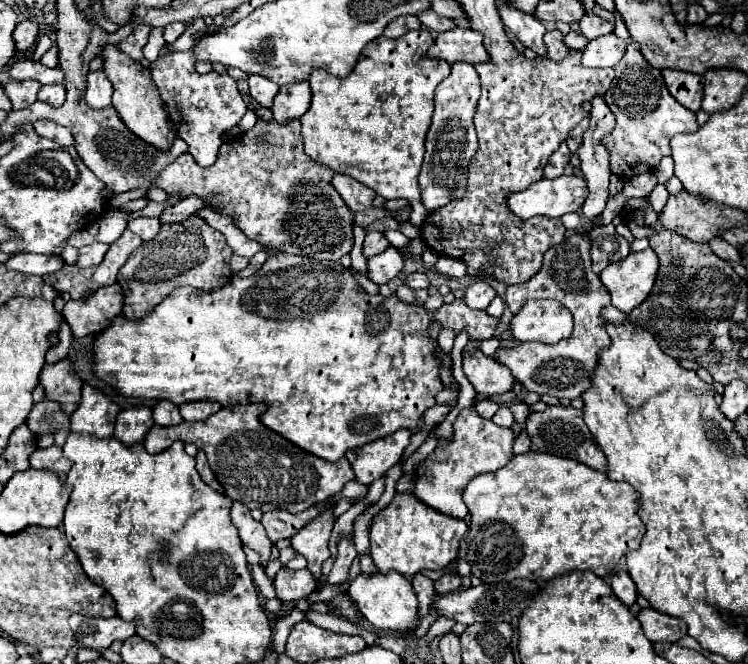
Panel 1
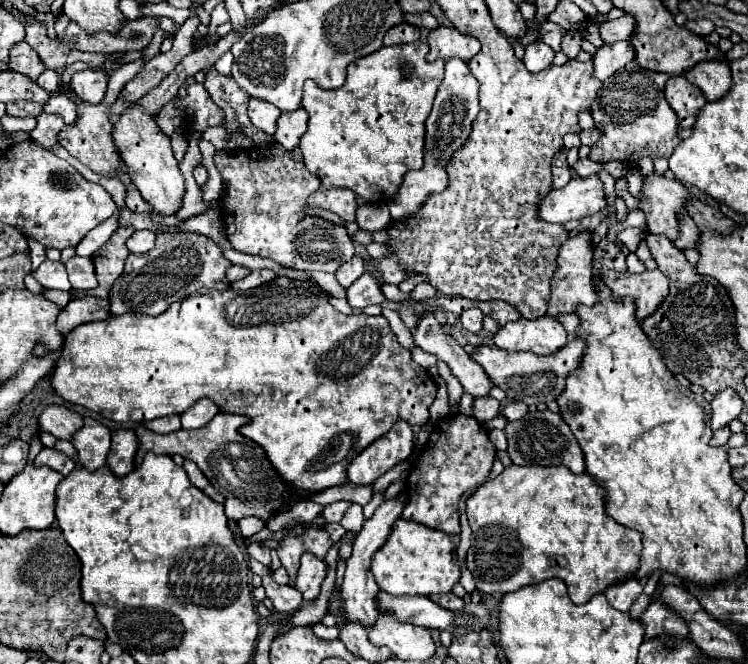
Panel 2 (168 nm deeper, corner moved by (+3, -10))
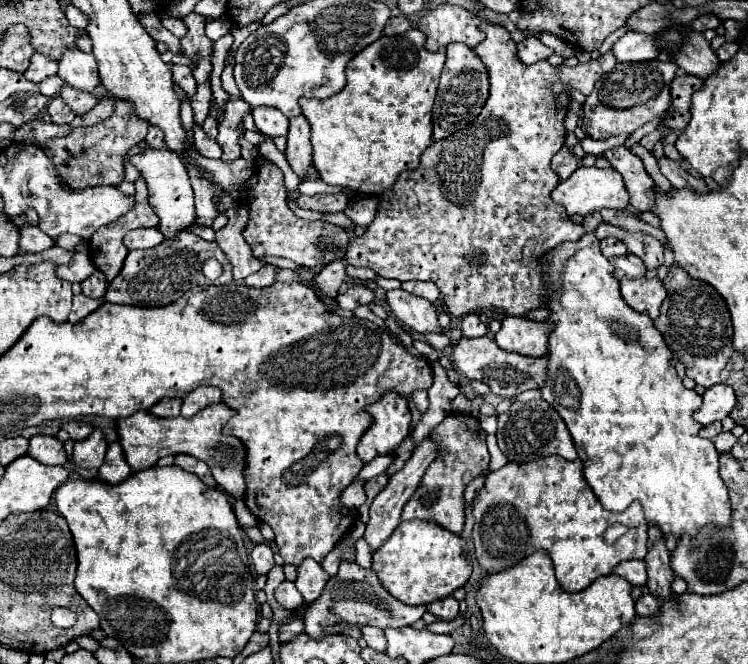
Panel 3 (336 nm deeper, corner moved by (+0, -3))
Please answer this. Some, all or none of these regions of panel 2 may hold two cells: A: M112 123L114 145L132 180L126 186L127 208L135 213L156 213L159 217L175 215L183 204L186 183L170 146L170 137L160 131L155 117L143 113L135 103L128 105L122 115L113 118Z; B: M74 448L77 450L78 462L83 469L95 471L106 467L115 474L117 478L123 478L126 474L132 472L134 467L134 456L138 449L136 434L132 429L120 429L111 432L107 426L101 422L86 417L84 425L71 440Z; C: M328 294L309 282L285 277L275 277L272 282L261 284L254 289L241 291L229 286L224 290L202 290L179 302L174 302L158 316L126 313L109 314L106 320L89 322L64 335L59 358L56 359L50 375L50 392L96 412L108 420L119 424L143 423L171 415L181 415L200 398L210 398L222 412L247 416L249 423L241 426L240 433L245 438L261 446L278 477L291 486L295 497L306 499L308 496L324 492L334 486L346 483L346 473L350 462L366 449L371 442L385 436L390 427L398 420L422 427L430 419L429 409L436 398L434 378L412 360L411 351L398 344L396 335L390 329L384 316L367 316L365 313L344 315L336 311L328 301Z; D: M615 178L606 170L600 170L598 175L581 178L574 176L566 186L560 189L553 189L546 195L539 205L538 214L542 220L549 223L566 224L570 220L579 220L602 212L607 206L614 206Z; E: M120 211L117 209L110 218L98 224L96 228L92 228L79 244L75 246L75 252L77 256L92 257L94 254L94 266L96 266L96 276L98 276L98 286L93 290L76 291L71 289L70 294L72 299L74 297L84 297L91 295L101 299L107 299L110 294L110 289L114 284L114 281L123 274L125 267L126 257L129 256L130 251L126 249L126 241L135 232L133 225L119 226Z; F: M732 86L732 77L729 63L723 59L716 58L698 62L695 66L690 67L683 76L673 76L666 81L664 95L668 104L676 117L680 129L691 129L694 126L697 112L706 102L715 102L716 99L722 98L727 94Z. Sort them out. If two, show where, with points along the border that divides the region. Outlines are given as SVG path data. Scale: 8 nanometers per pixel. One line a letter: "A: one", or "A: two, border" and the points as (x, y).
A: two, border (133, 182), (141, 198), (150, 207), (151, 212)
B: two, border (112, 432), (110, 434), (110, 448), (105, 459), (106, 464)
C: one
D: two, border (596, 175), (603, 183), (603, 190), (606, 194), (608, 205)
E: two, border (119, 227), (106, 240), (93, 253)
F: two, border (683, 77), (693, 83), (703, 93), (706, 101)

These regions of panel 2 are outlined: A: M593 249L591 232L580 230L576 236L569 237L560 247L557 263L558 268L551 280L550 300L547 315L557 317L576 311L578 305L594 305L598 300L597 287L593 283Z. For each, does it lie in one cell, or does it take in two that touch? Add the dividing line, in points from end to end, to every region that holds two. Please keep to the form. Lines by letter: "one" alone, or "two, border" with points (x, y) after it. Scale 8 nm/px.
A: one

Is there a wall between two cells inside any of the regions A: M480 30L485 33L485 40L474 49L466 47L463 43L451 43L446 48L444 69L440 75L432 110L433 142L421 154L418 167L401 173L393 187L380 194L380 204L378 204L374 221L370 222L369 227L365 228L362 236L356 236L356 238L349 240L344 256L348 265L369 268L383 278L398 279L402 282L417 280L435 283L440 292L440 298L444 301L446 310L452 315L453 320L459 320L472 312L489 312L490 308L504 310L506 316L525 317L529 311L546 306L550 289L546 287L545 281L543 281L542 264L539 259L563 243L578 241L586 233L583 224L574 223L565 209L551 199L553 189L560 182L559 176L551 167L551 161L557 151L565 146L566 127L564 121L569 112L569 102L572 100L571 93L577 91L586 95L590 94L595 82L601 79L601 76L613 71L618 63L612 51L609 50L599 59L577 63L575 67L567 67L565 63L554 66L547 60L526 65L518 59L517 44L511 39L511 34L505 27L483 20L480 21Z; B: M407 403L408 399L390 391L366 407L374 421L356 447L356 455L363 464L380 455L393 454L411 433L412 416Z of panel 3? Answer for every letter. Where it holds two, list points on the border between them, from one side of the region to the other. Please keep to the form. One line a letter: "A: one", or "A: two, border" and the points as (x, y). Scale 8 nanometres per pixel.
A: two, border (474, 49), (487, 73), (486, 100), (471, 123), (433, 142)
B: one

